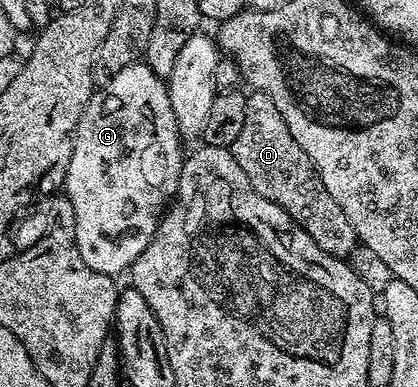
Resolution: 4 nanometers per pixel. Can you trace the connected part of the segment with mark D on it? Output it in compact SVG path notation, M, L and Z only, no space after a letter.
M259 90L246 94L244 108L244 129L240 136L229 146L236 156L236 164L244 168L244 176L264 196L264 200L272 200L272 204L280 204L304 232L324 252L337 258L349 259L359 245L356 228L352 228L352 220L344 216L344 208L328 196L328 188L324 188L324 180L320 180L317 168L308 160L308 152L292 140L292 132L288 132L288 124L284 124L284 116L276 109L272 96L264 96Z

